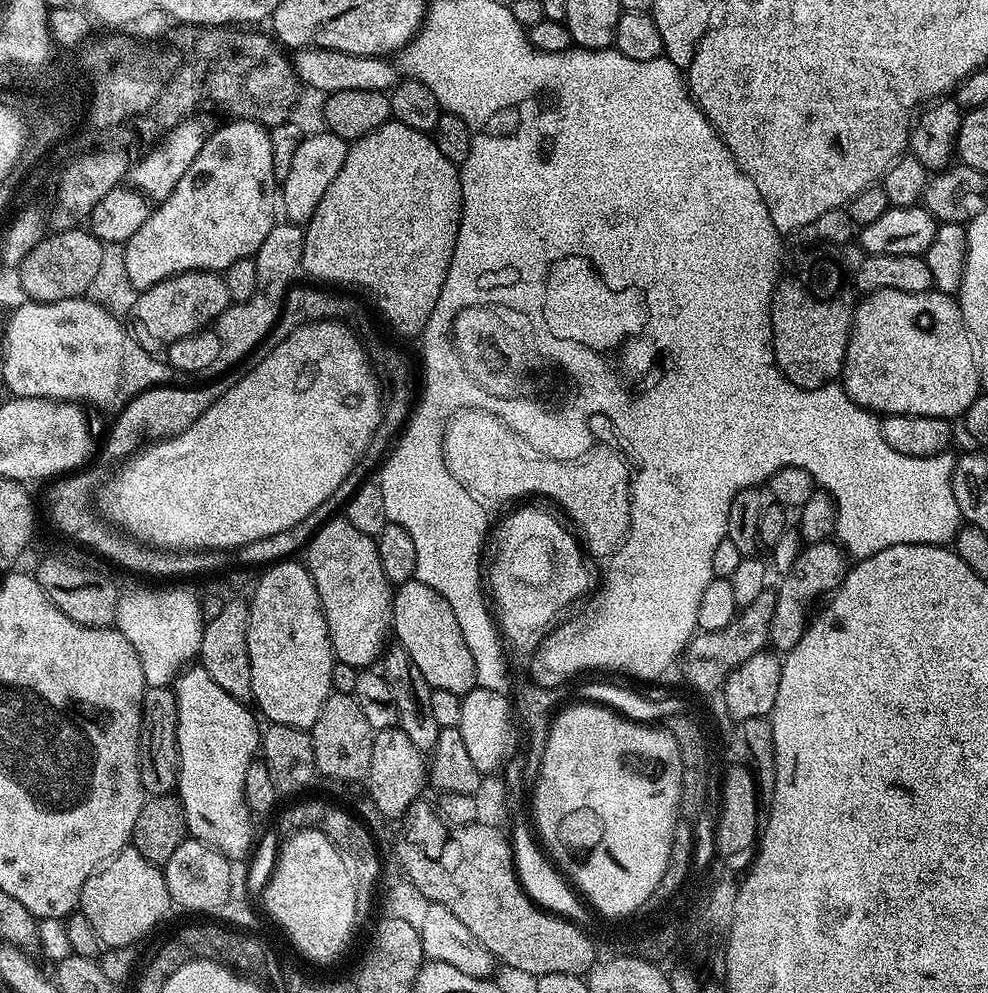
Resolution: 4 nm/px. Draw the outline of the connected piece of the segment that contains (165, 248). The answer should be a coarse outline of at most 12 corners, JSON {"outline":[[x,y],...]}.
{"outline":[[269,129],[205,139],[123,245],[150,288],[255,257],[278,223]]}

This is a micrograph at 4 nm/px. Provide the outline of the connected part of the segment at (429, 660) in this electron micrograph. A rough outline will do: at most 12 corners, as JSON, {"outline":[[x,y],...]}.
{"outline":[[438,590],[392,594],[391,631],[432,689],[477,687],[470,646]]}

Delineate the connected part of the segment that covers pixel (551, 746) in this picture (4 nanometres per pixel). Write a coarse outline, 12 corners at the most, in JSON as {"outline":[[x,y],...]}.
{"outline":[[609,707],[551,721],[538,836],[583,899],[664,868],[681,741]]}

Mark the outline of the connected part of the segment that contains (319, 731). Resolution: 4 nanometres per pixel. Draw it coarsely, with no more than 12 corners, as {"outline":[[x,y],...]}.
{"outline":[[333,692],[310,729],[321,777],[360,780],[374,730],[355,695]]}

